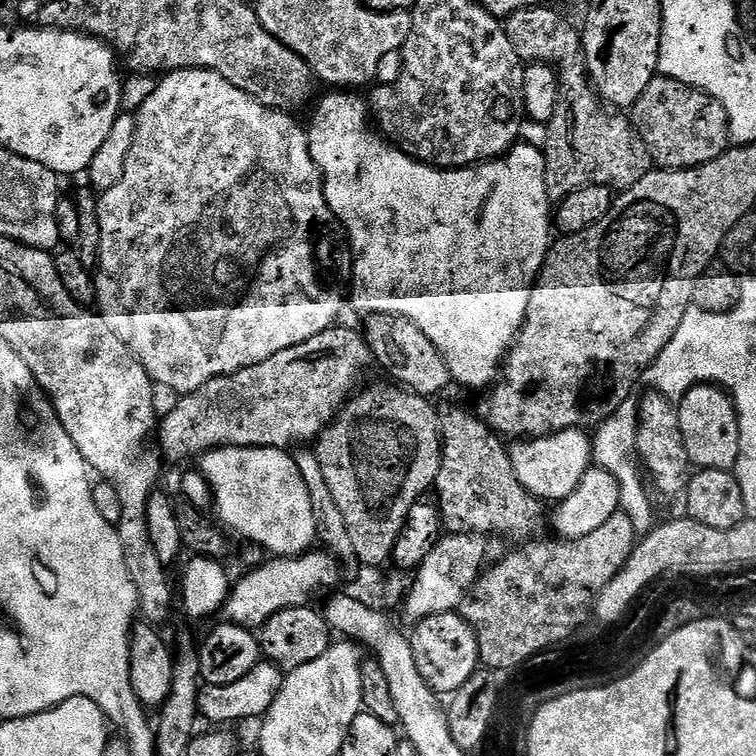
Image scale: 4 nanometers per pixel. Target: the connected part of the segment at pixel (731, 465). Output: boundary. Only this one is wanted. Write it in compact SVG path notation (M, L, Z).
M698 384L678 401L678 422L682 439L693 469L733 471L742 451L742 437L738 434L738 414L732 397L714 384Z

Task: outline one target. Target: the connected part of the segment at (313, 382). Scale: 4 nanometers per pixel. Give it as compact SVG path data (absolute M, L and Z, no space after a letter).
M333 326L326 329L322 334L314 334L314 338L310 338L306 342L302 342L298 346L290 346L286 350L282 350L278 354L274 354L270 358L266 358L266 362L258 362L249 368L238 370L229 376L219 376L210 382L206 382L206 386L202 386L198 390L181 395L180 400L176 406L159 421L156 439L158 438L160 446L159 451L163 453L169 460L188 460L199 458L205 452L210 452L214 448L283 448L285 450L291 449L291 444L295 446L304 446L309 442L315 441L320 433L328 427L329 424L335 421L340 414L340 409L348 403L350 397L361 387L362 381L360 379L364 376L364 371L368 367L373 367L374 361L372 359L372 351L368 349L368 343L364 341L363 335L359 331L356 332L352 328L340 328L341 326Z

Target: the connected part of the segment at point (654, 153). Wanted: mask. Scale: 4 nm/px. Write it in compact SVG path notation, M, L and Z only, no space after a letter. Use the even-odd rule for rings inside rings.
M656 75L642 90L642 98L630 109L632 125L638 130L646 150L652 156L653 165L660 170L693 168L706 162L714 162L730 147L728 115L709 92L678 82L669 76Z

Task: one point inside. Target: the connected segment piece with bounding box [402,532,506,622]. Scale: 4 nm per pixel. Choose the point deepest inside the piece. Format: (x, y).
(445, 580)

